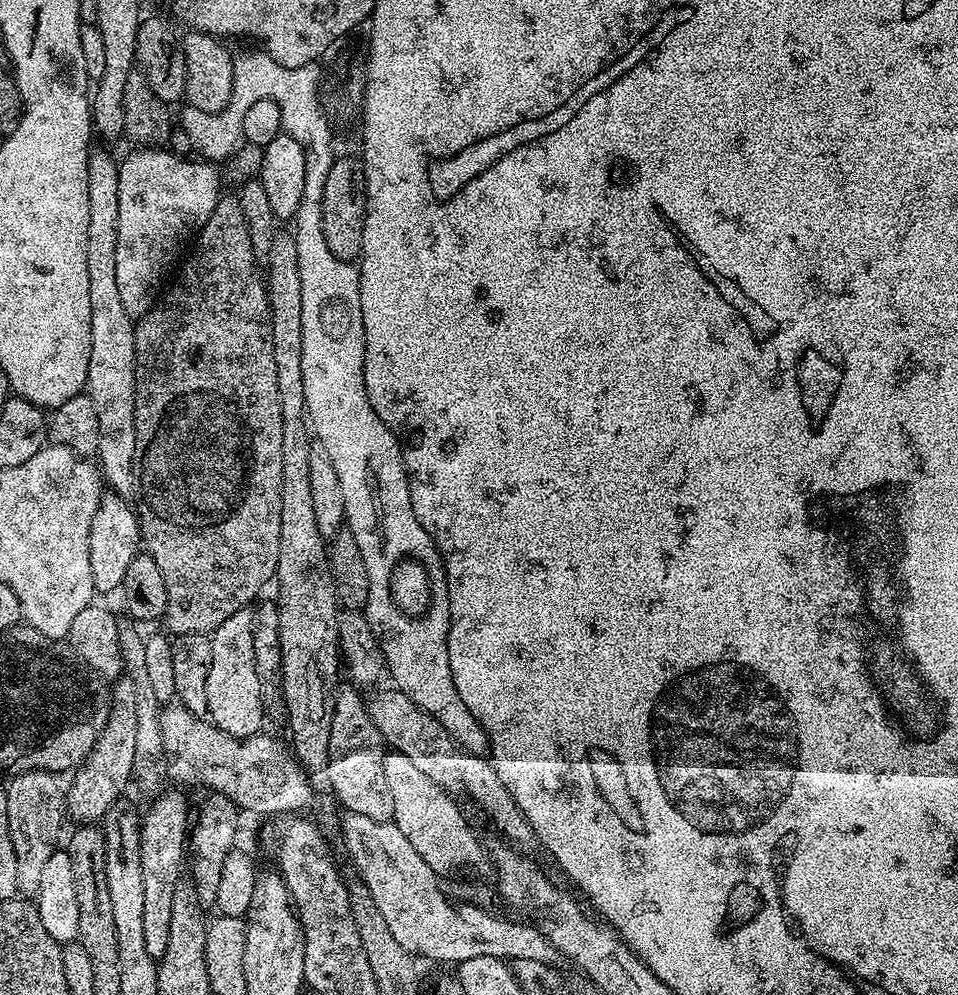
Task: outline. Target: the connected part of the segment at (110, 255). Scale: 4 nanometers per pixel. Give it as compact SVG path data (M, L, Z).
M93 151L88 157L88 193L90 194L90 226L86 226L86 271L90 278L90 366L86 395L94 402L98 414L98 467L107 485L119 496L131 497L136 487L136 431L134 406L136 405L136 351L134 318L126 314L122 297L118 294L118 174L117 157L108 152Z

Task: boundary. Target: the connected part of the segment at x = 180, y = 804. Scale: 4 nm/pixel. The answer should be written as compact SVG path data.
M164 792L142 816L140 825L140 857L142 858L142 878L146 886L146 903L142 906L142 926L146 933L146 950L150 958L157 962L166 954L166 942L170 939L170 918L174 914L176 887L186 872L186 853L190 848L190 816L188 820L188 800L180 792Z

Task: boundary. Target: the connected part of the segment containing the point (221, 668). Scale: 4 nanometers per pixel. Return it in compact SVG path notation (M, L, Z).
M251 607L239 608L222 626L211 633L212 661L210 662L210 678L206 678L206 702L208 703L207 719L226 734L245 740L247 736L257 735L264 724L264 685L259 680L258 671L255 669L254 660L254 612Z

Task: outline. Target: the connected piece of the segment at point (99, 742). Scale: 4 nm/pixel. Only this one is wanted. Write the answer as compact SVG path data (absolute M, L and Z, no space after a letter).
M125 676L111 685L112 709L106 726L100 737L94 742L92 753L83 764L75 769L71 777L72 785L66 788L66 812L80 826L92 826L103 821L105 814L123 796L128 788L128 779L133 779L135 756L135 739L137 737L138 717L133 713L133 683Z

